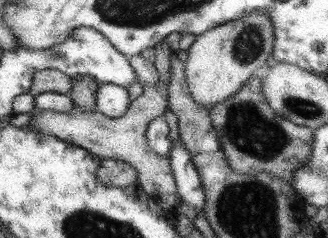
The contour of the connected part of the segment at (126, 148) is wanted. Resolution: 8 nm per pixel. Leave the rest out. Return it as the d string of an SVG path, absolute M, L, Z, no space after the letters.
M163 42L154 47L155 59L152 61L157 73L157 84L152 87L144 86L140 97L129 103L126 113L122 117L110 118L96 111L82 111L76 106L68 112L40 111L35 107L28 126L42 135L53 135L66 143L81 147L102 159L119 159L133 167L136 172L137 184L140 189L151 195L164 211L175 212L181 208L181 199L175 188L175 181L168 155L158 155L147 144L145 131L148 122L166 111L167 91L165 85L170 77L169 53L172 47Z

